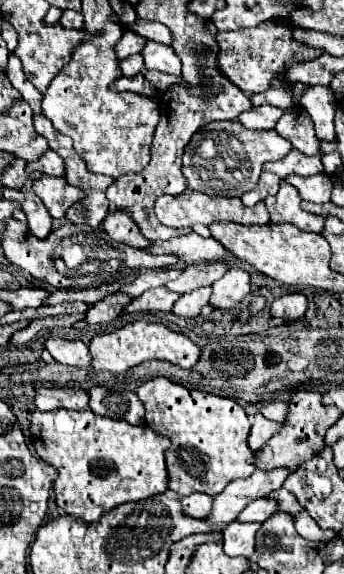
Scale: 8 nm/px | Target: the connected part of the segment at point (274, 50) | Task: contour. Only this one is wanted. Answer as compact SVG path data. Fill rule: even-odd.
M283 20L277 22L261 22L253 30L237 30L237 32L217 32L215 40L219 44L217 68L219 72L231 80L245 94L265 92L273 80L273 76L295 62L315 60L323 52L313 52L313 48L301 48L301 44L293 44L289 40L289 26Z

